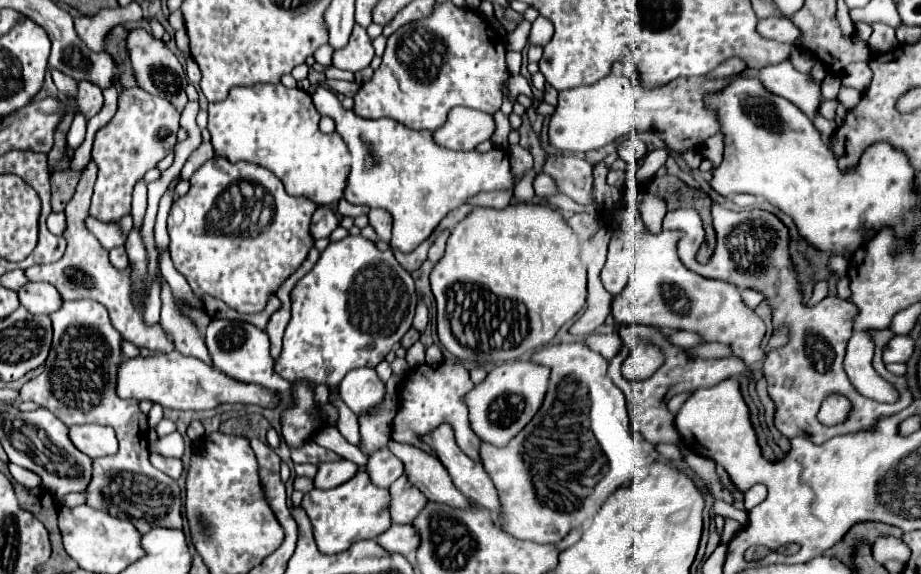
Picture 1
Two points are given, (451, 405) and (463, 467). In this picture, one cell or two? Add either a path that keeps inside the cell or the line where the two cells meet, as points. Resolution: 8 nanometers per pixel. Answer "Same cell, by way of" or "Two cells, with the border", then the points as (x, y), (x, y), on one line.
Two cells, with the border (429, 433), (442, 423), (449, 423), (453, 427), (458, 447), (461, 447), (466, 455), (479, 461)

